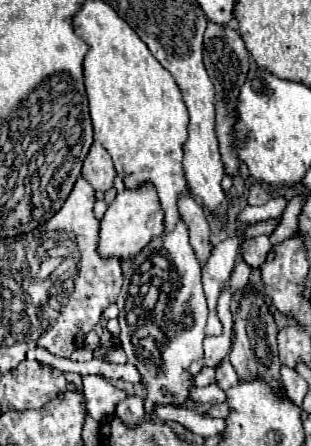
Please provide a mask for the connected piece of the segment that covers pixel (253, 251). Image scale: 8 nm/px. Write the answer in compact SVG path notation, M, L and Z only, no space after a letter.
M256 236L256 238L248 238L242 242L242 258L246 264L250 264L252 268L260 268L264 264L266 252L270 248L268 236Z

